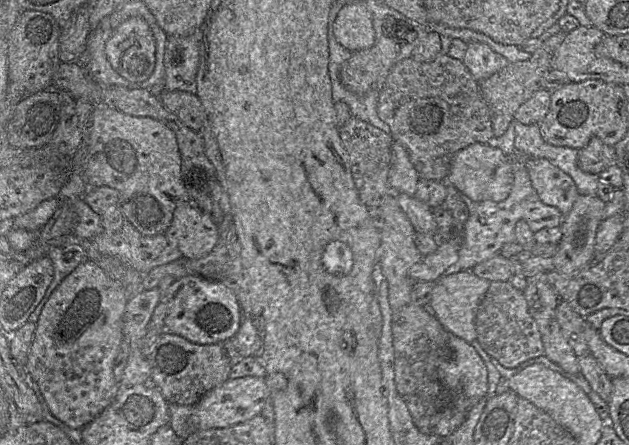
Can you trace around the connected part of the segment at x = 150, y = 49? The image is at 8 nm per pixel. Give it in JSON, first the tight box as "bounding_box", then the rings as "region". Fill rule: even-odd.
{"bounding_box":[105,17,156,85],"region":[[[140,17],[123,21],[105,46],[112,68],[133,85],[145,82],[156,64],[156,43],[148,23]]]}

